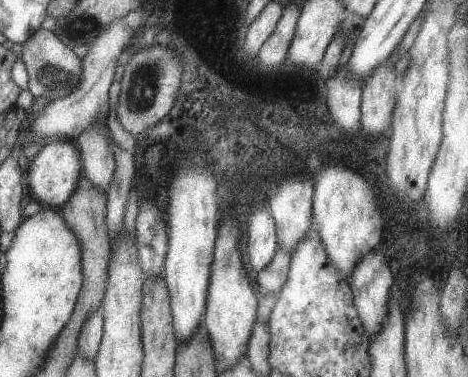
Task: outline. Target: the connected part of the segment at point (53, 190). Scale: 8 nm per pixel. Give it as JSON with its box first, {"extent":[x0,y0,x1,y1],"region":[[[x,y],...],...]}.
{"extent":[28,138,81,209],"region":[[[55,138],[46,142],[28,168],[28,186],[45,206],[60,209],[76,191],[81,172],[81,156],[71,139]]]}

